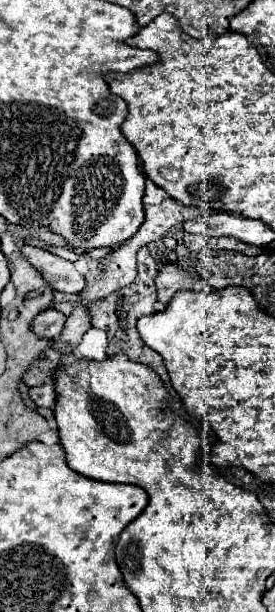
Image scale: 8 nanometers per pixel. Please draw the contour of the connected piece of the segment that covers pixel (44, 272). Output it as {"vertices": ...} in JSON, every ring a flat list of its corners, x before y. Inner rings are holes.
{"vertices":[[24,245,20,249,20,255,44,277,44,281,54,289,62,293,80,293,86,287,84,277,76,271,74,263,60,259,46,249]]}

